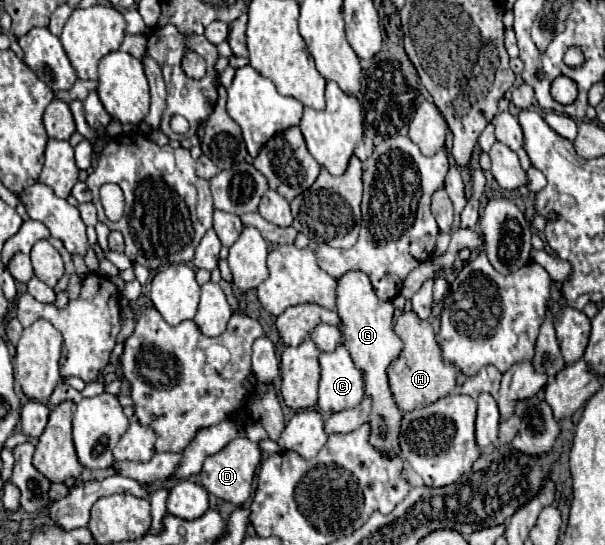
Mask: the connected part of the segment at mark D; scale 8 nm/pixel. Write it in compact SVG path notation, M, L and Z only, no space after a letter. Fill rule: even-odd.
M247 436L235 438L221 452L217 452L205 460L203 470L201 470L201 484L213 496L241 506L251 498L251 484L253 484L253 476L255 476L259 462L261 462L259 444L251 442Z

